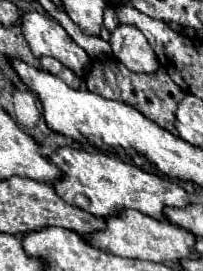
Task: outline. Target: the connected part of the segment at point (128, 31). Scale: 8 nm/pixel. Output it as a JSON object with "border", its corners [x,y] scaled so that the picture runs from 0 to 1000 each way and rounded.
{"border":[[[581,96],[542,125],[562,207],[650,266],[759,266],[778,251],[768,207],[670,96]]]}

